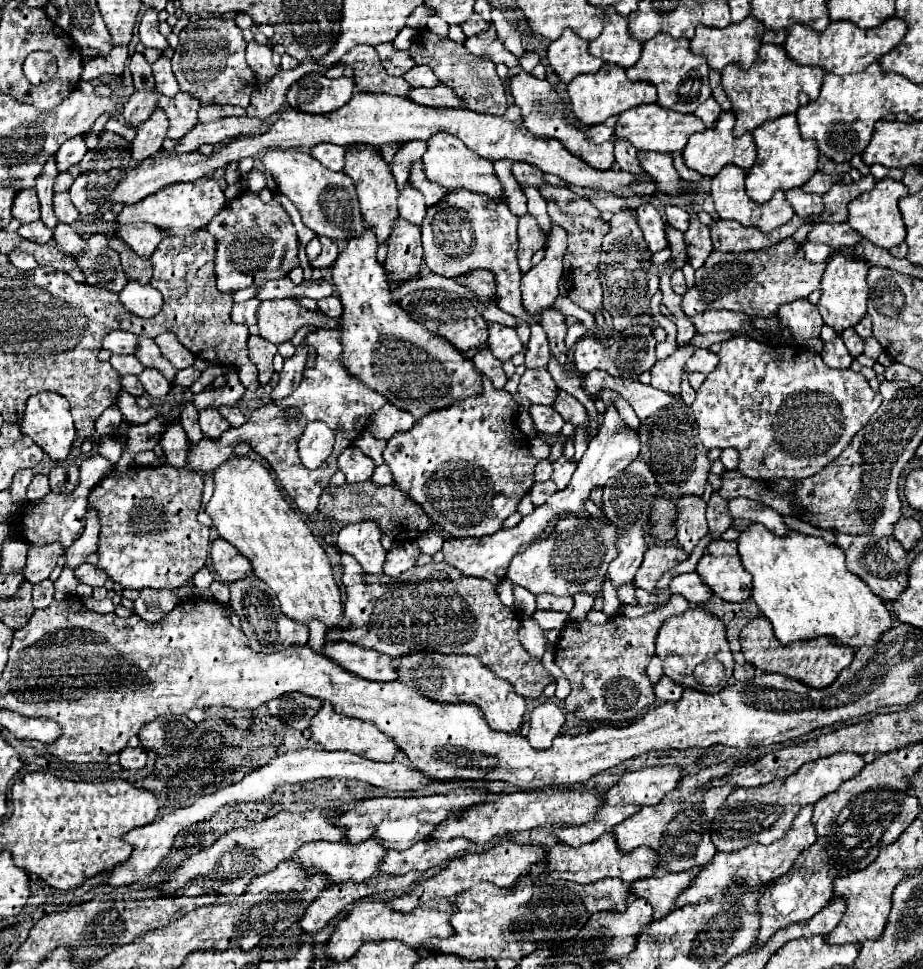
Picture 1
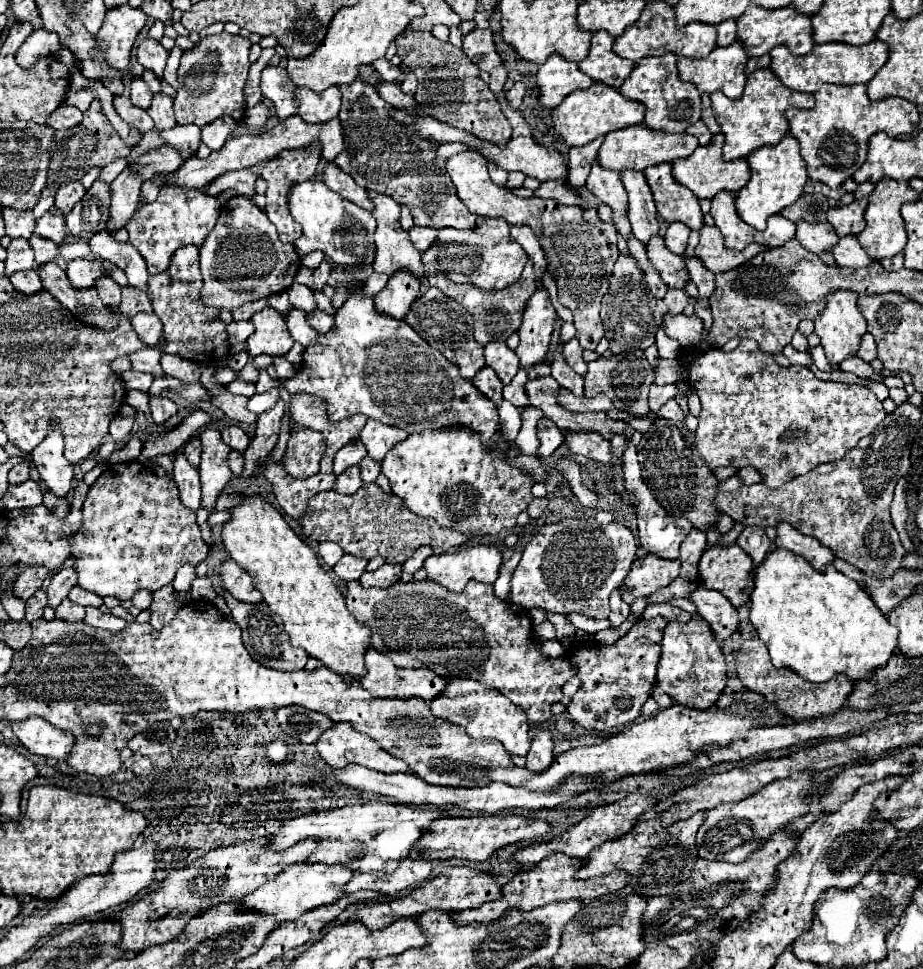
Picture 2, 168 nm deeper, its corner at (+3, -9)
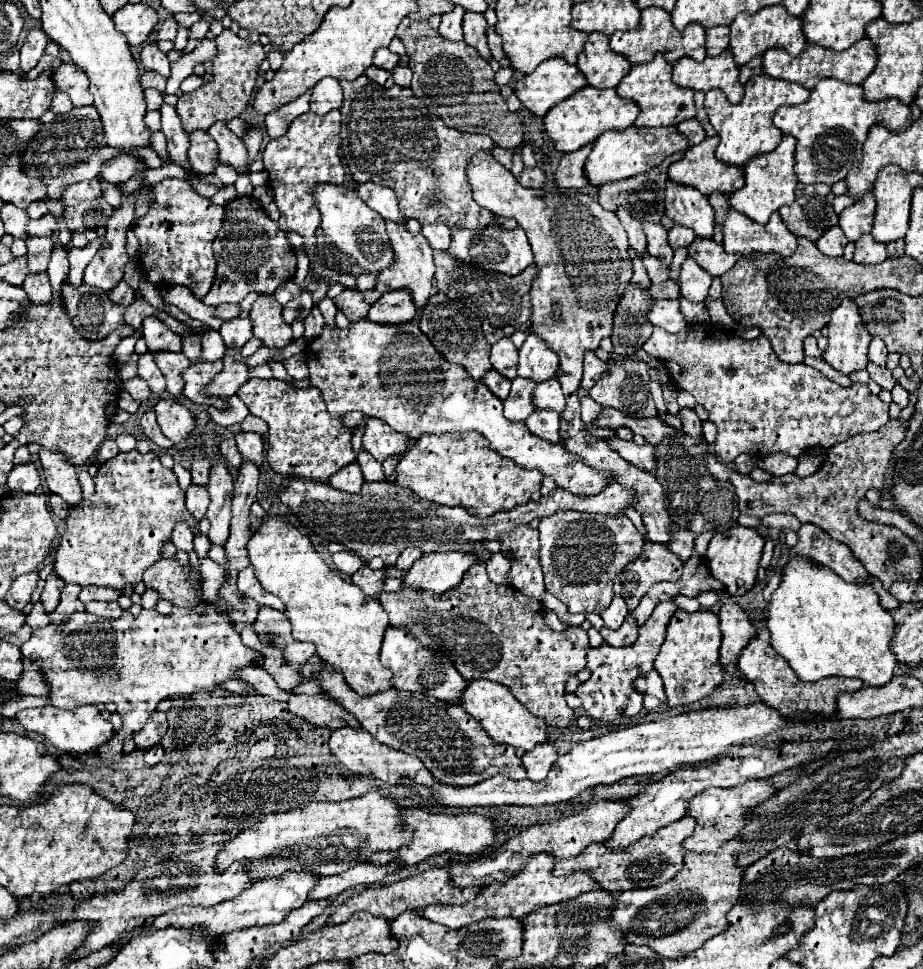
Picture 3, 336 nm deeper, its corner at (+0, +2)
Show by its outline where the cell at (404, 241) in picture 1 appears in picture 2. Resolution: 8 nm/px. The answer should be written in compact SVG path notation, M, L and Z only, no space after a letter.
M399 271L399 275L391 275L383 291L375 297L375 307L385 315L403 319L409 305L419 295L419 279L415 279L415 275L407 275L407 271Z

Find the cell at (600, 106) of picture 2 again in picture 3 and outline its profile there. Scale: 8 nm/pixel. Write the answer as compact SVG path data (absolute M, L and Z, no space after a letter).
M592 86L582 88L568 100L556 104L546 116L544 116L544 128L550 140L554 142L554 148L560 154L570 154L580 150L586 144L592 144L602 132L606 130L626 130L634 124L638 118L638 106L630 100L624 100L616 94L616 90L598 90Z

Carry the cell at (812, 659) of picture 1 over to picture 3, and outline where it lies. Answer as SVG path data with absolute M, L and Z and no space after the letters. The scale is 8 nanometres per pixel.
M762 636L750 640L750 644L744 648L740 660L738 660L740 672L746 676L748 682L754 684L756 692L760 694L762 702L778 710L784 718L798 718L800 714L808 716L834 716L836 714L836 698L840 692L856 692L864 684L862 680L842 680L842 678L826 678L818 680L818 684L806 684L798 680L796 672L774 652L770 642Z

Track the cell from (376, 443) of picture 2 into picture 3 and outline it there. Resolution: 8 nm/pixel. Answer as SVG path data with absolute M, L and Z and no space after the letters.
M368 418L364 430L364 450L370 452L378 462L384 462L388 456L400 454L408 444L406 434L394 432L386 422L378 418Z

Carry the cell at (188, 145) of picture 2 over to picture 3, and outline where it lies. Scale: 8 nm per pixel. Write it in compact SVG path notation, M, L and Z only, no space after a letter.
M196 130L190 134L190 148L188 148L188 160L196 174L206 176L212 174L218 164L218 148L214 140L208 136L208 132Z

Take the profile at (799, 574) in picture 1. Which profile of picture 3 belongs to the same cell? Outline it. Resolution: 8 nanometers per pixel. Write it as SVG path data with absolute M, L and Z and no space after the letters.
M794 558L784 568L768 614L770 644L800 680L818 682L828 676L848 676L860 678L868 686L884 686L894 678L896 658L890 650L894 620L880 606L870 584L848 584L830 568Z

